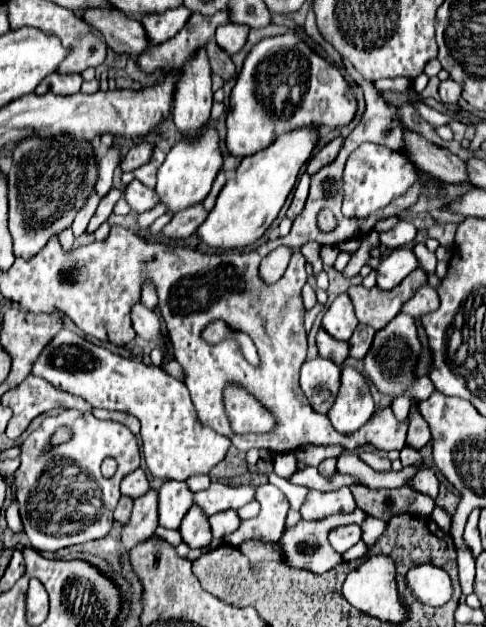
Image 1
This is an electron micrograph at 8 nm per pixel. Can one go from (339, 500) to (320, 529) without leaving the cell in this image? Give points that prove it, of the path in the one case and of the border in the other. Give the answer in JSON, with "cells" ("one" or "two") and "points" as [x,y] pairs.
{"cells":"two","points":[[303,519],[309,521],[316,521],[319,519],[324,519],[325,517],[330,517],[331,515],[340,512],[353,512],[356,509],[356,507]]}

